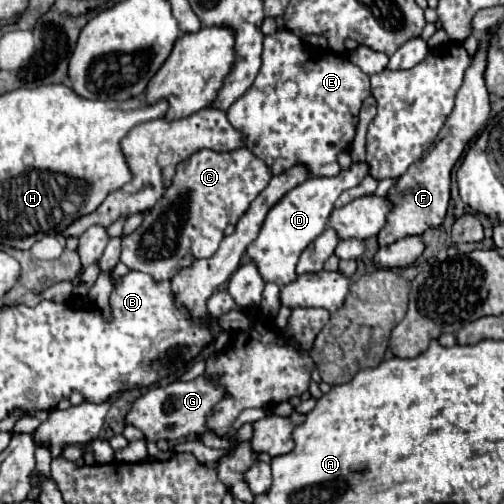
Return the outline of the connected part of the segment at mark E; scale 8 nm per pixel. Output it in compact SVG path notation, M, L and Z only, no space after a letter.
M278 29L274 35L264 39L262 67L252 87L232 103L226 115L232 127L244 135L246 149L262 159L272 175L280 175L294 165L304 165L310 177L334 177L340 173L338 153L350 149L356 135L362 101L370 95L370 91L370 77L358 65L348 61L348 57L312 49L292 31Z

